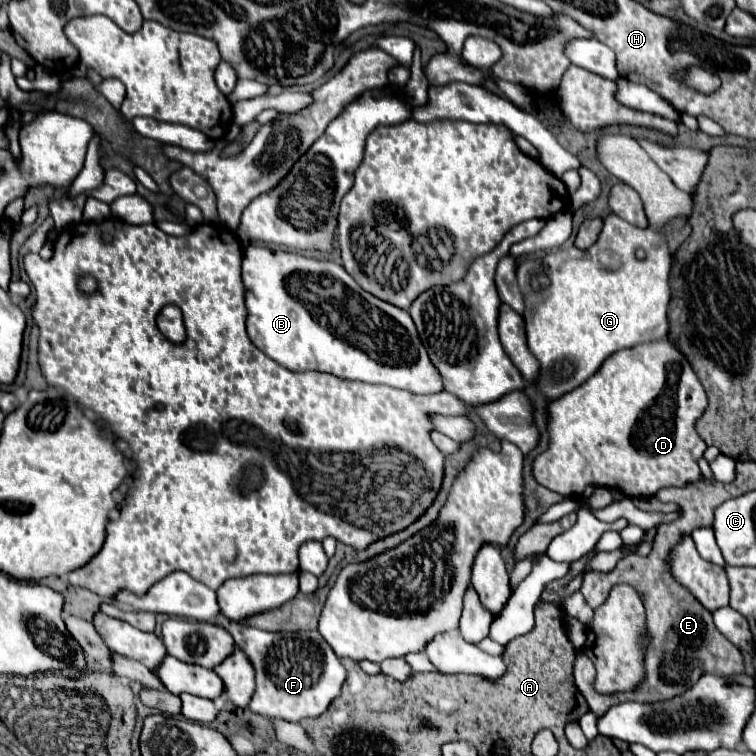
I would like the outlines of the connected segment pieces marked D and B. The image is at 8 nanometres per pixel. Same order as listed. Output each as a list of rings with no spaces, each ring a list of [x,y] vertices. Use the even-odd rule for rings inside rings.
[[[668,338],[614,352],[598,368],[598,374],[548,404],[550,442],[546,452],[532,462],[532,476],[562,498],[582,496],[586,486],[614,488],[626,498],[654,496],[664,486],[690,486],[690,482],[702,480],[698,460],[706,450],[706,442],[694,430],[694,422],[704,408],[706,394],[700,380]]]
[[[250,244],[242,258],[242,284],[248,310],[246,330],[252,344],[288,370],[318,370],[338,378],[402,388],[412,394],[434,394],[444,390],[442,378],[432,366],[408,310],[390,306],[390,302],[362,290],[340,264]]]

